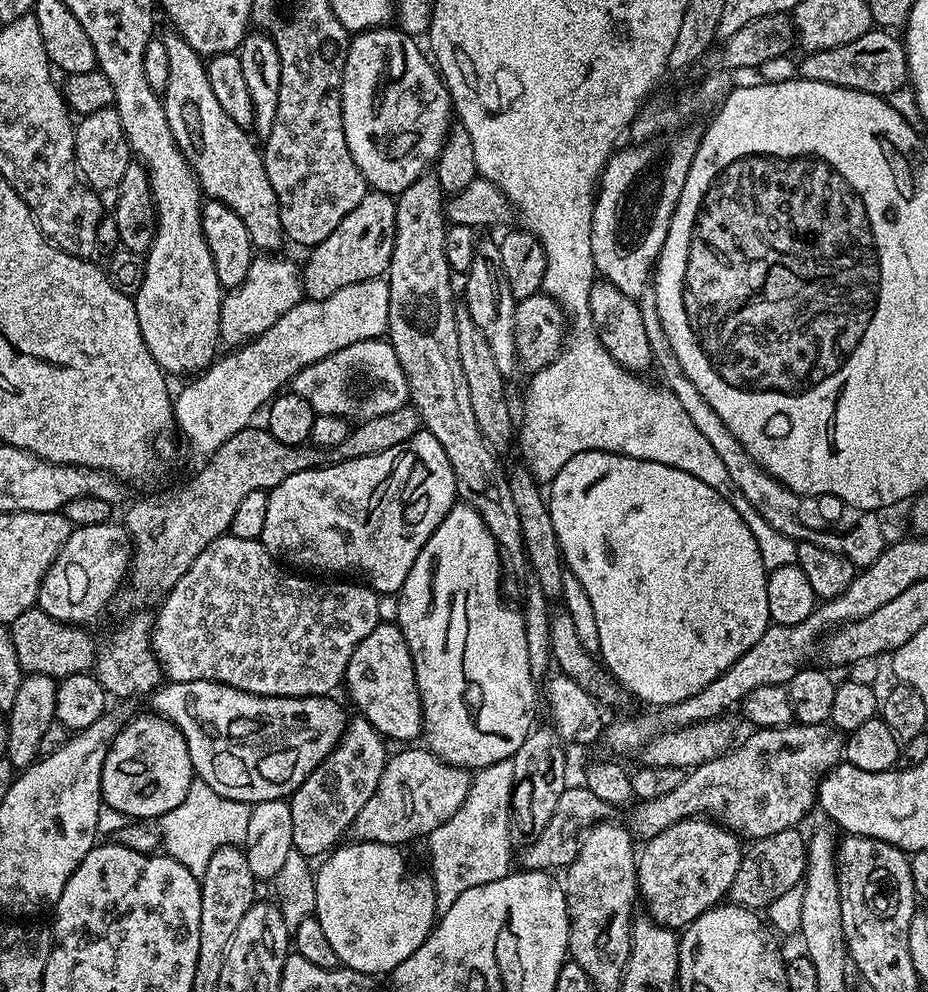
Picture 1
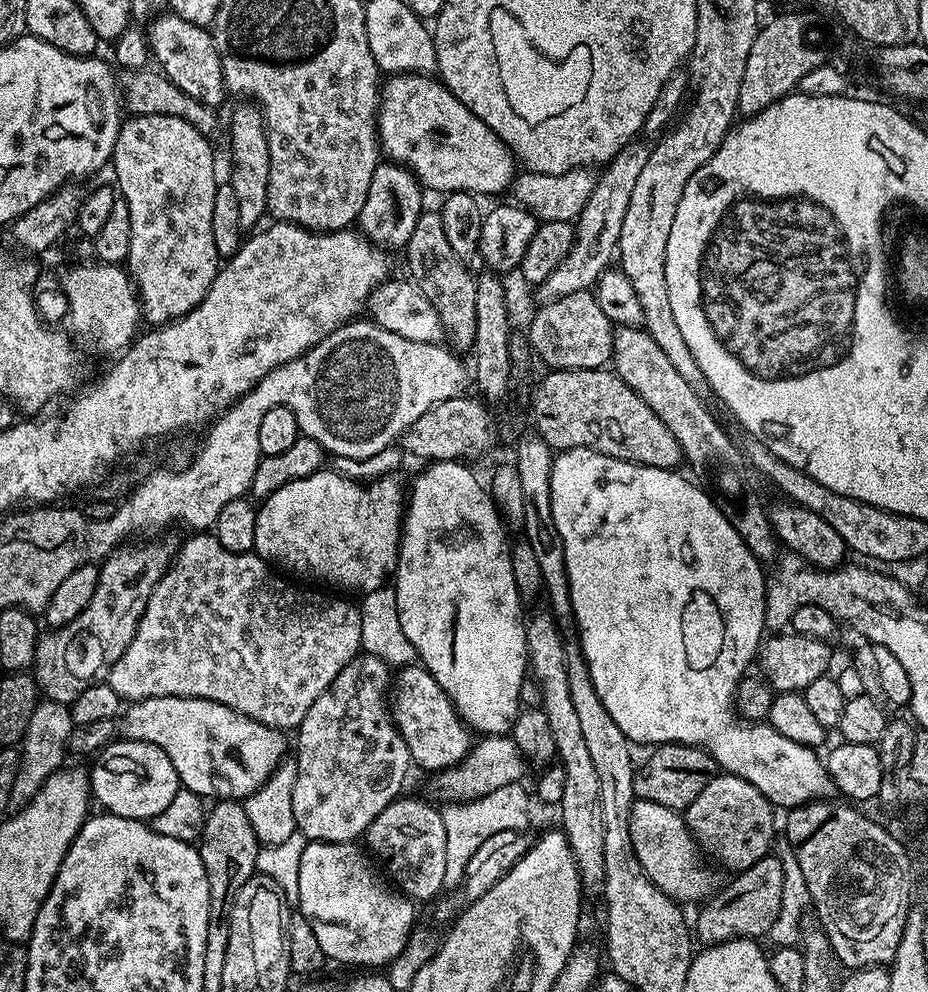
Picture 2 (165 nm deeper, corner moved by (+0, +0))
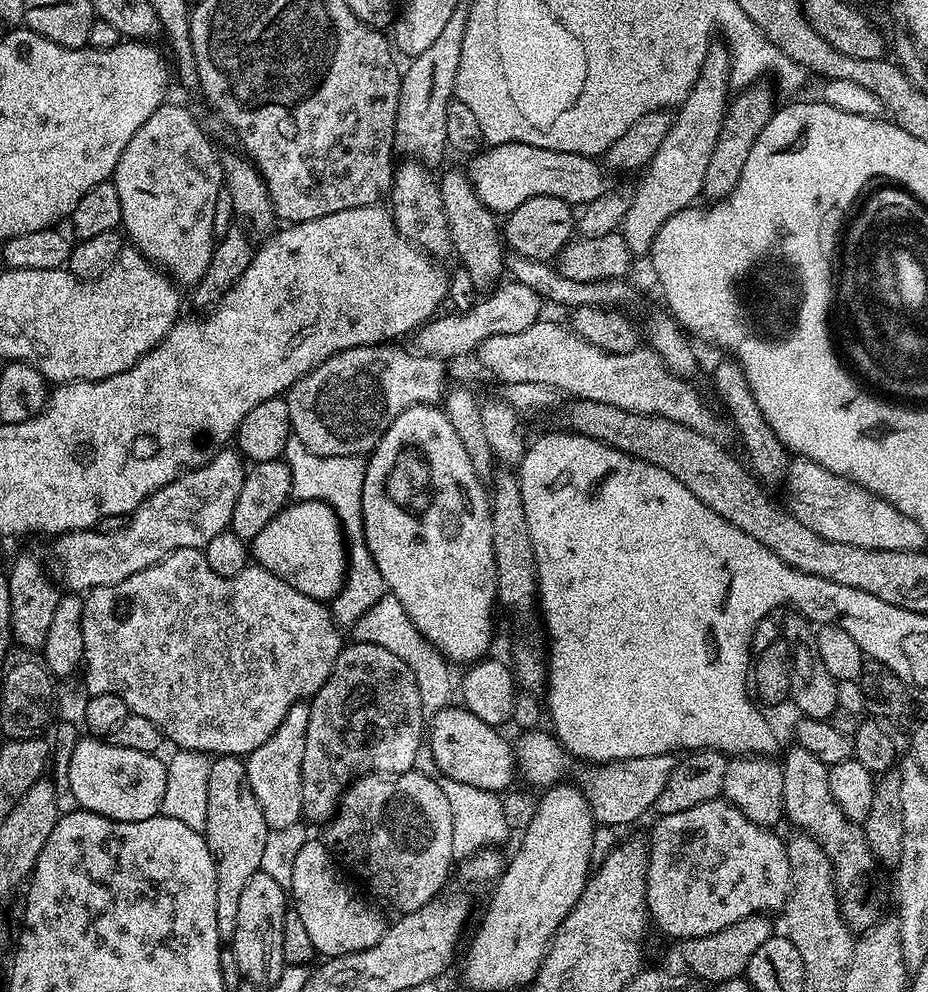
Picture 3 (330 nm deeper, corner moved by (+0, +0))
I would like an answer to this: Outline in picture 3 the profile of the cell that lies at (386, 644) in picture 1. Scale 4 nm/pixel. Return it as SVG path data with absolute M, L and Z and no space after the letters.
M449 706L440 709L430 720L430 745L436 763L436 772L446 778L454 778L455 782L466 782L468 786L478 786L478 790L486 790L503 794L513 787L512 779L517 779L516 754L513 745L502 734L499 727L492 727L481 718L476 717L468 708Z

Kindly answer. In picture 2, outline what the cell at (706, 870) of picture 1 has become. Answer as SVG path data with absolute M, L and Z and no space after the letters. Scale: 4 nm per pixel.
M717 774L710 782L706 782L706 790L702 790L702 794L698 794L698 798L694 798L694 802L690 802L690 806L686 810L686 819L688 829L696 837L705 853L713 852L726 867L732 868L731 870L739 870L749 868L754 862L769 855L771 848L768 847L771 846L772 835L776 832L775 814L777 815L774 806L762 794L762 790L758 790L758 786L754 786L746 778Z

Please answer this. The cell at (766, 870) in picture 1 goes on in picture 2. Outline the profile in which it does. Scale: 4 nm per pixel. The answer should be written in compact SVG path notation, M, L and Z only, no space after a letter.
M766 855L758 862L754 862L749 868L739 869L733 876L736 877L734 877L725 888L723 885L723 887L701 907L705 908L697 914L696 920L694 916L694 936L701 945L721 944L733 938L767 937L770 926L774 924L774 918L778 916L778 910L782 906L782 878L784 877L779 855Z

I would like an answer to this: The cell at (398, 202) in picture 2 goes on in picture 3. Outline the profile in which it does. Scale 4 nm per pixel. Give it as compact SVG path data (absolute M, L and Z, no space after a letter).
M460 3L432 45L411 57L407 61L408 69L403 69L396 111L396 152L402 154L401 157L436 166L446 153L446 112L456 95L458 62L462 60L462 38L466 34L468 10L467 3Z

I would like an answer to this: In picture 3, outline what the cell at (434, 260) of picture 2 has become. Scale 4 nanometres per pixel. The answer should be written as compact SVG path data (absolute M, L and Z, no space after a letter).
M408 158L400 163L395 165L390 189L392 221L395 222L397 230L414 247L421 248L428 256L433 258L451 257L453 250L452 239L450 238L450 222L446 222L446 210L442 206L440 185L433 169L415 158Z

